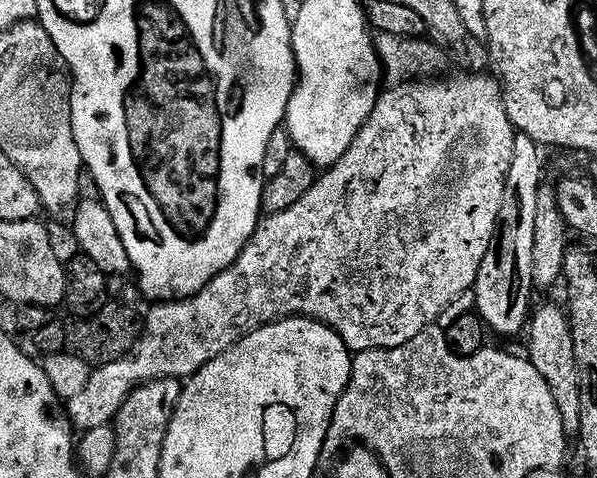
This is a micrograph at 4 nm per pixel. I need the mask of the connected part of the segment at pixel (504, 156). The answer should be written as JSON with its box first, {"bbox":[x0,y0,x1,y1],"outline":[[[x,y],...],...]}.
{"bbox":[65,73,517,433],"outline":[[[466,73],[467,75],[459,75],[456,79],[447,79],[444,83],[407,83],[408,81],[400,82],[395,85],[392,91],[384,90],[380,94],[377,105],[373,109],[373,113],[369,117],[369,121],[365,121],[365,125],[361,129],[361,133],[357,133],[357,137],[353,141],[353,145],[349,145],[349,149],[345,153],[345,157],[341,157],[341,161],[337,161],[334,167],[324,170],[322,174],[318,176],[313,185],[313,189],[309,189],[309,193],[305,193],[305,197],[301,197],[301,201],[297,201],[297,205],[293,205],[289,209],[285,209],[281,213],[276,215],[267,215],[259,224],[259,228],[253,233],[253,237],[245,245],[245,249],[237,257],[237,261],[233,265],[229,265],[223,270],[217,277],[213,277],[213,281],[209,281],[209,285],[205,285],[205,289],[201,289],[196,295],[191,296],[189,299],[168,299],[166,301],[159,301],[154,304],[155,307],[147,315],[147,323],[145,319],[145,331],[147,327],[147,335],[151,339],[140,338],[137,346],[133,352],[133,358],[124,357],[122,359],[116,359],[112,362],[105,363],[96,366],[91,372],[88,384],[85,385],[85,389],[81,391],[81,395],[73,397],[72,399],[66,400],[65,410],[66,418],[70,419],[72,428],[76,432],[82,433],[89,429],[97,429],[101,425],[106,427],[112,426],[115,422],[115,418],[119,416],[119,411],[125,405],[125,401],[130,397],[131,392],[142,387],[145,383],[151,383],[154,379],[177,379],[180,381],[186,381],[191,376],[197,374],[205,364],[209,361],[213,361],[219,355],[223,355],[228,349],[234,347],[235,344],[239,343],[247,335],[251,334],[252,331],[256,331],[259,327],[263,327],[266,323],[274,323],[277,319],[289,319],[292,317],[306,317],[309,319],[315,319],[319,323],[323,323],[327,327],[332,327],[337,334],[343,338],[345,345],[352,351],[352,353],[358,353],[361,351],[372,351],[373,349],[389,349],[390,347],[396,347],[397,345],[405,345],[405,341],[413,341],[413,337],[417,337],[427,327],[436,326],[440,322],[439,315],[443,315],[447,311],[447,307],[451,307],[463,294],[470,292],[474,288],[477,277],[479,276],[479,270],[481,265],[485,261],[485,257],[491,252],[492,246],[497,238],[497,232],[499,230],[499,214],[503,208],[503,198],[507,196],[507,174],[509,173],[509,167],[513,161],[513,153],[515,152],[515,136],[517,134],[515,126],[509,121],[509,113],[505,109],[505,101],[503,100],[503,85],[498,78],[490,79],[487,73]]]}

